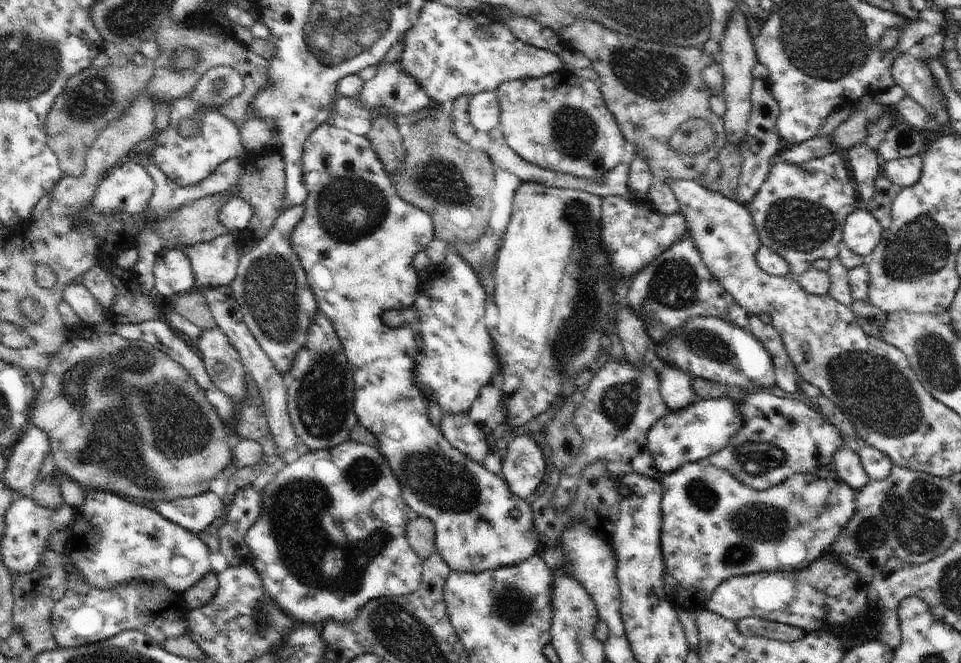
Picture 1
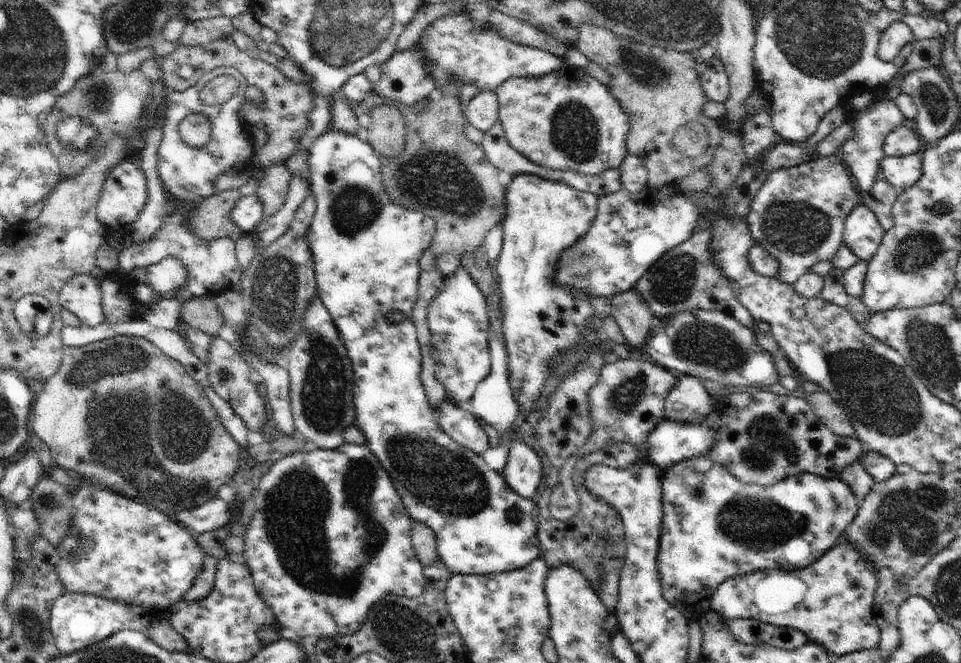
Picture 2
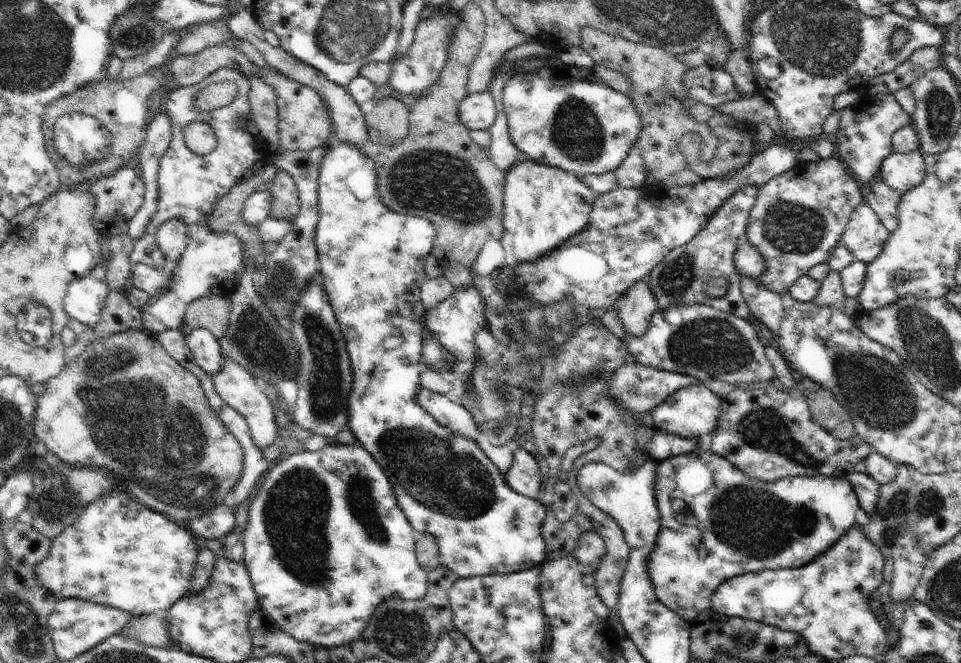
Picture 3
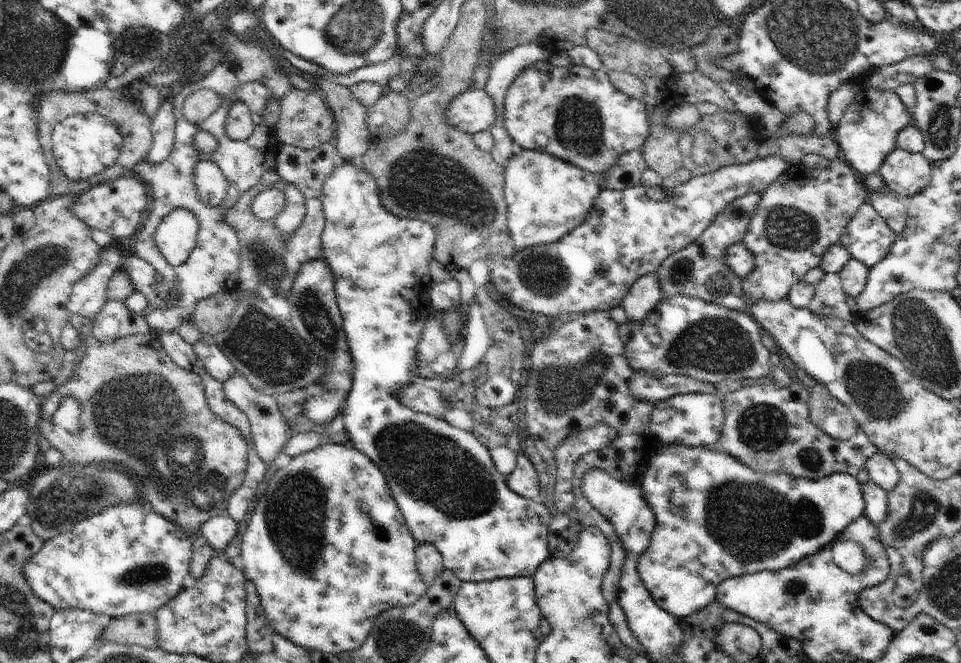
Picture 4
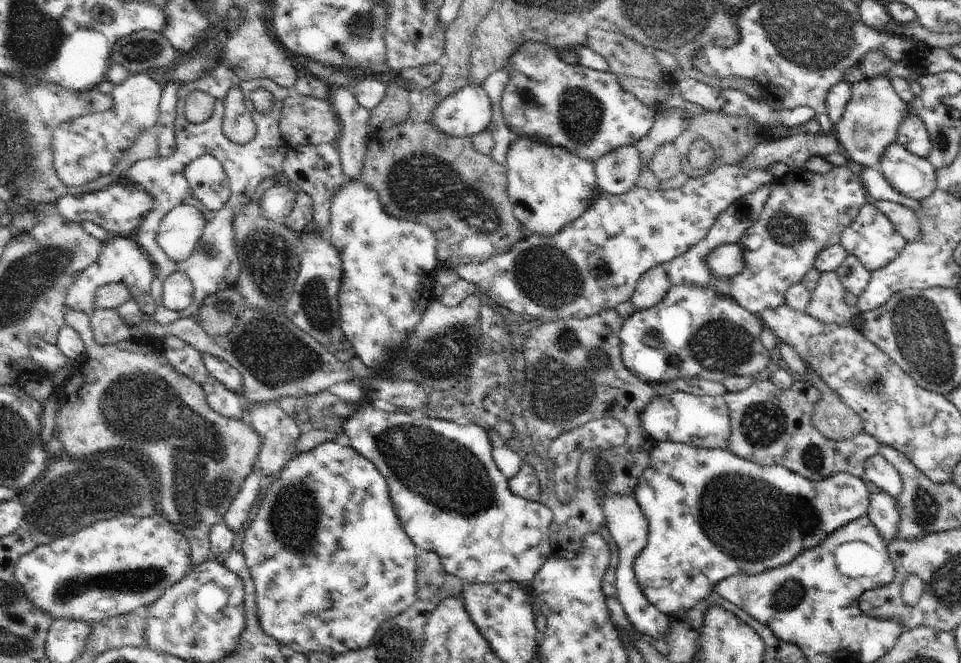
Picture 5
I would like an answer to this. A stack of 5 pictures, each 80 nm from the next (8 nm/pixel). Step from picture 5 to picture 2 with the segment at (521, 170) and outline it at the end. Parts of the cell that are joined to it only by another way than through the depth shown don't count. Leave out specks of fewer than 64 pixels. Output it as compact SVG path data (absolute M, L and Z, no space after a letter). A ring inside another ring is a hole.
M528 173L514 176L505 191L506 210L505 217L501 222L503 225L503 247L496 261L496 270L500 276L499 289L502 294L499 301L505 312L503 332L509 354L507 367L510 368L509 376L512 374L509 380L514 388L513 397L516 398L518 406L527 410L528 414L538 408L536 407L538 406L537 399L541 396L540 390L546 382L548 368L550 368L548 364L552 362L552 358L570 346L577 347L581 344L584 347L587 342L581 340L580 336L588 336L589 341L596 330L599 330L592 326L592 317L596 318L594 307L590 304L592 298L578 289L568 291L553 282L560 253L566 247L575 245L575 242L578 242L588 232L589 226L595 219L598 197L597 194L580 191L568 183Z

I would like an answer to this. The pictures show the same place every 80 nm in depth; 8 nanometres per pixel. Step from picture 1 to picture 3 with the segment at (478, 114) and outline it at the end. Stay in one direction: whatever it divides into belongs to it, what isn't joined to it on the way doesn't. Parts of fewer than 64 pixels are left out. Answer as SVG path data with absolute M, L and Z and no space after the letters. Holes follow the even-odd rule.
M488 90L466 95L459 104L459 119L469 131L488 132L496 117L495 98Z

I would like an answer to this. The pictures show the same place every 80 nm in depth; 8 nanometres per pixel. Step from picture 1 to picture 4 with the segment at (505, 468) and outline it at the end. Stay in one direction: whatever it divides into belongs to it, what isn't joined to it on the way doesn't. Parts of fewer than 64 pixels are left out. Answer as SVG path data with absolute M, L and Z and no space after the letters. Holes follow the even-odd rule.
M519 452L517 465L510 476L507 476L507 485L512 492L527 499L537 500L540 496L538 471L534 467L535 460Z

